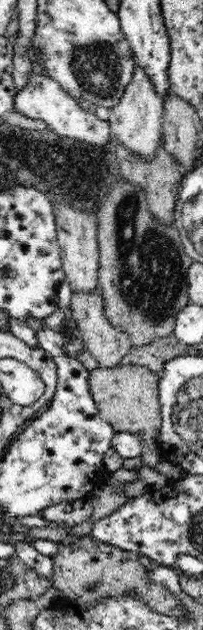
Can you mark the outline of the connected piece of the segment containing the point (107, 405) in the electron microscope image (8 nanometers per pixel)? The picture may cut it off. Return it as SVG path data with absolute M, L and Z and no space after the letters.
M117 365L113 368L97 367L90 370L91 396L97 403L97 408L104 419L114 428L115 433L130 433L139 438L143 451L159 453L157 442L160 438L161 426L161 403L159 403L159 373L139 365Z

